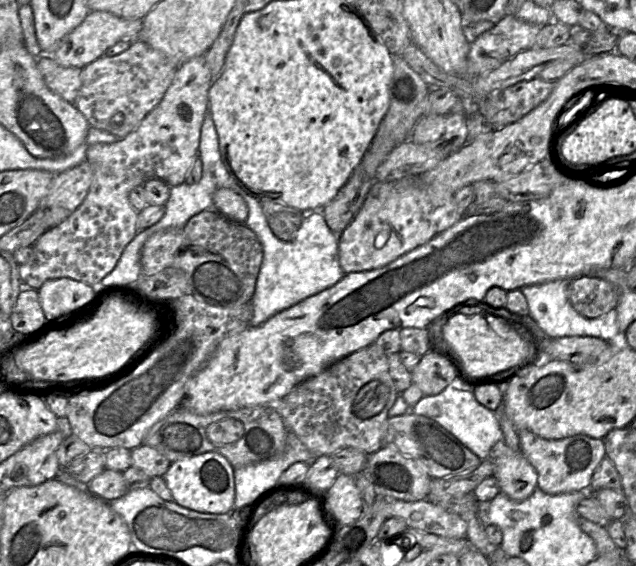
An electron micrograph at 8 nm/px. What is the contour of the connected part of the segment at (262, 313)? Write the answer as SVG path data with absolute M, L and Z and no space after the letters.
M236 181L229 189L244 199L248 207L245 225L257 235L263 247L263 261L251 299L253 317L250 326L263 324L275 314L334 286L346 275L339 263L338 235L329 229L322 210L303 212L305 215L299 229L290 240L282 241L271 231L258 199L246 193Z

